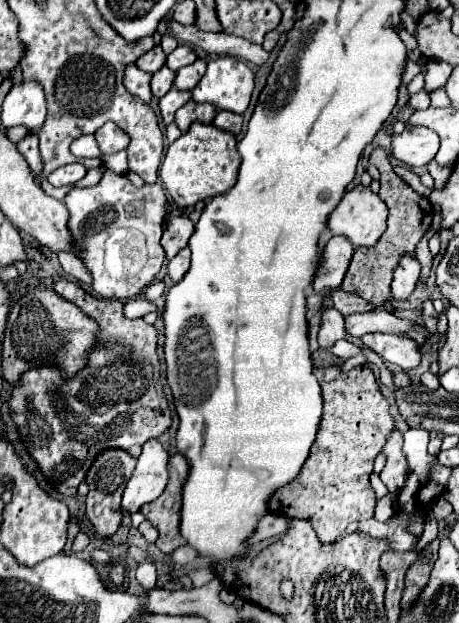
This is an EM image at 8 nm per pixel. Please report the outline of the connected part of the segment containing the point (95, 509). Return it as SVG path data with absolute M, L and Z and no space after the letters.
M105 449L105 451L101 451L101 455L97 455L97 459L93 461L93 465L87 471L85 483L89 485L89 493L87 493L87 503L85 503L85 515L89 517L89 521L93 523L95 531L101 537L111 537L121 523L121 493L123 493L127 481L131 479L135 461L137 459L133 455L129 455L127 451Z

